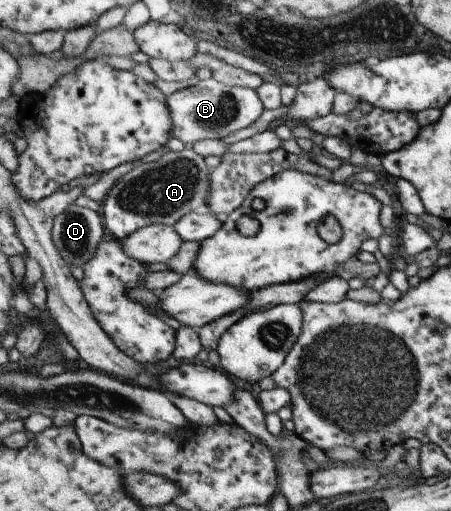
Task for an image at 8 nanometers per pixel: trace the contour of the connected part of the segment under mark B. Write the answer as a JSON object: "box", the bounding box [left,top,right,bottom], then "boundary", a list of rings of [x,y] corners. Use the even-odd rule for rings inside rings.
{"box":[167,77,266,147],"boundary":[[[213,77],[169,95],[167,101],[174,120],[174,137],[194,147],[205,139],[219,139],[252,126],[266,110],[257,89],[229,87]]]}

